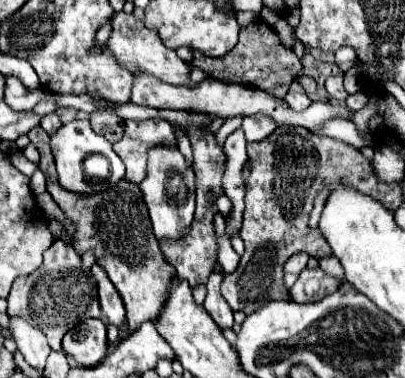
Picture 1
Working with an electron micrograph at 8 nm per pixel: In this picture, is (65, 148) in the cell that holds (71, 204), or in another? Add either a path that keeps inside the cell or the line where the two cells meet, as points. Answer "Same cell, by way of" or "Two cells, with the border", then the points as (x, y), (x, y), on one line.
Two cells, with the border (50, 136), (50, 148), (55, 158), (59, 183), (65, 189), (75, 193), (95, 194), (124, 178)

